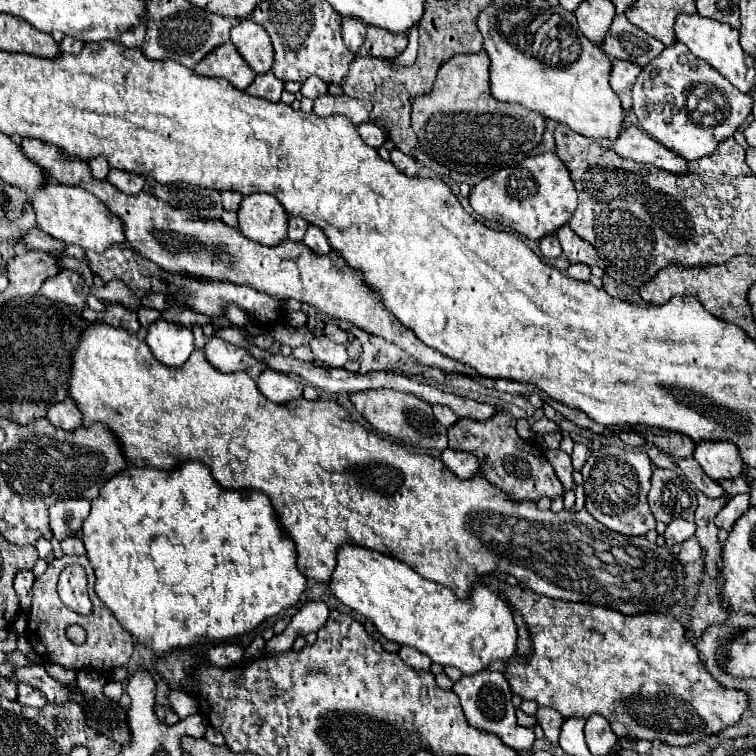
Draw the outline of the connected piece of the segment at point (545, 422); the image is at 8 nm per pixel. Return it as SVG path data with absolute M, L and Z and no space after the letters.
M544 416L542 420L534 420L530 428L532 428L532 432L536 432L536 434L546 434L546 432L560 432L558 424L556 424L556 422L552 422L552 420L548 420L546 416Z

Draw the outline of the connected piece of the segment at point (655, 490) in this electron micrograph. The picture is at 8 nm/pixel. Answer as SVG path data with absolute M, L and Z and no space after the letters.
M654 468L648 502L656 522L670 524L674 518L694 518L696 486L676 470Z

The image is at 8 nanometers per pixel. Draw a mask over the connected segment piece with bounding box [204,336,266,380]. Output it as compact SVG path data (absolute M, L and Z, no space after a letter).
M212 336L208 340L208 344L204 346L204 354L208 358L208 362L218 368L220 372L238 372L244 370L250 374L252 380L258 378L260 372L266 370L266 364L262 364L260 360L252 358L244 348L234 346L226 340L220 340L216 336Z

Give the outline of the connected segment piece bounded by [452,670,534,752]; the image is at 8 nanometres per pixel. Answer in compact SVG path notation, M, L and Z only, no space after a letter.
M482 670L482 672L470 674L470 676L462 676L458 682L454 682L452 690L458 694L460 704L462 704L462 710L464 710L464 714L466 714L468 722L470 722L474 728L496 734L506 746L510 746L510 748L514 748L514 750L518 750L518 752L524 752L524 750L530 752L530 750L532 750L534 730L532 730L532 728L518 726L516 710L514 710L512 702L510 702L512 692L510 692L510 686L508 686L506 678L504 678L500 672Z

